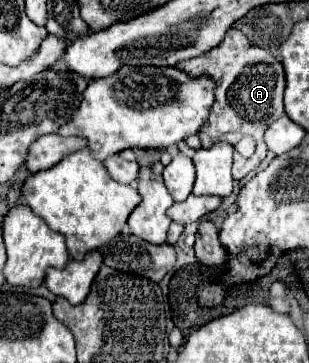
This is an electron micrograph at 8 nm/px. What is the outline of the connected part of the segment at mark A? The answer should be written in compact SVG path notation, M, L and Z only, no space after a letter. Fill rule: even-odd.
M236 28L228 32L224 42L212 52L206 52L204 56L184 60L176 64L178 70L186 72L188 76L196 78L200 72L216 82L214 88L214 104L210 108L210 116L200 128L198 136L202 146L210 146L214 142L228 142L232 146L238 144L242 136L252 136L256 140L256 152L252 158L242 158L238 152L234 152L234 172L232 176L236 180L244 180L252 170L258 168L258 164L266 158L268 148L264 142L264 130L268 128L272 118L280 118L284 114L282 104L282 92L284 92L284 68L278 58L274 58L272 52L250 44L250 40Z

